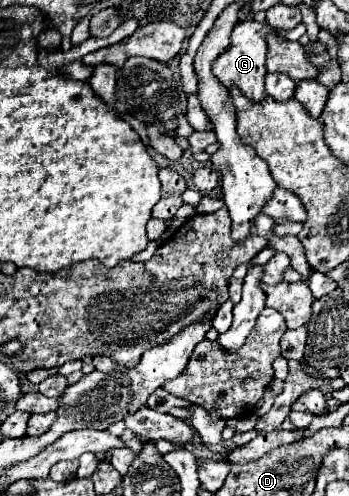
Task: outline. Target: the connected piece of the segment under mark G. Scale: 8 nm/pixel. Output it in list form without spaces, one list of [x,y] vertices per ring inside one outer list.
[[[247,19],[243,23],[237,23],[231,33],[231,45],[225,53],[221,53],[215,59],[213,75],[225,85],[237,85],[251,101],[261,101],[265,97],[265,57],[267,57],[267,33],[271,33],[271,27],[267,23],[259,23],[255,19]]]

